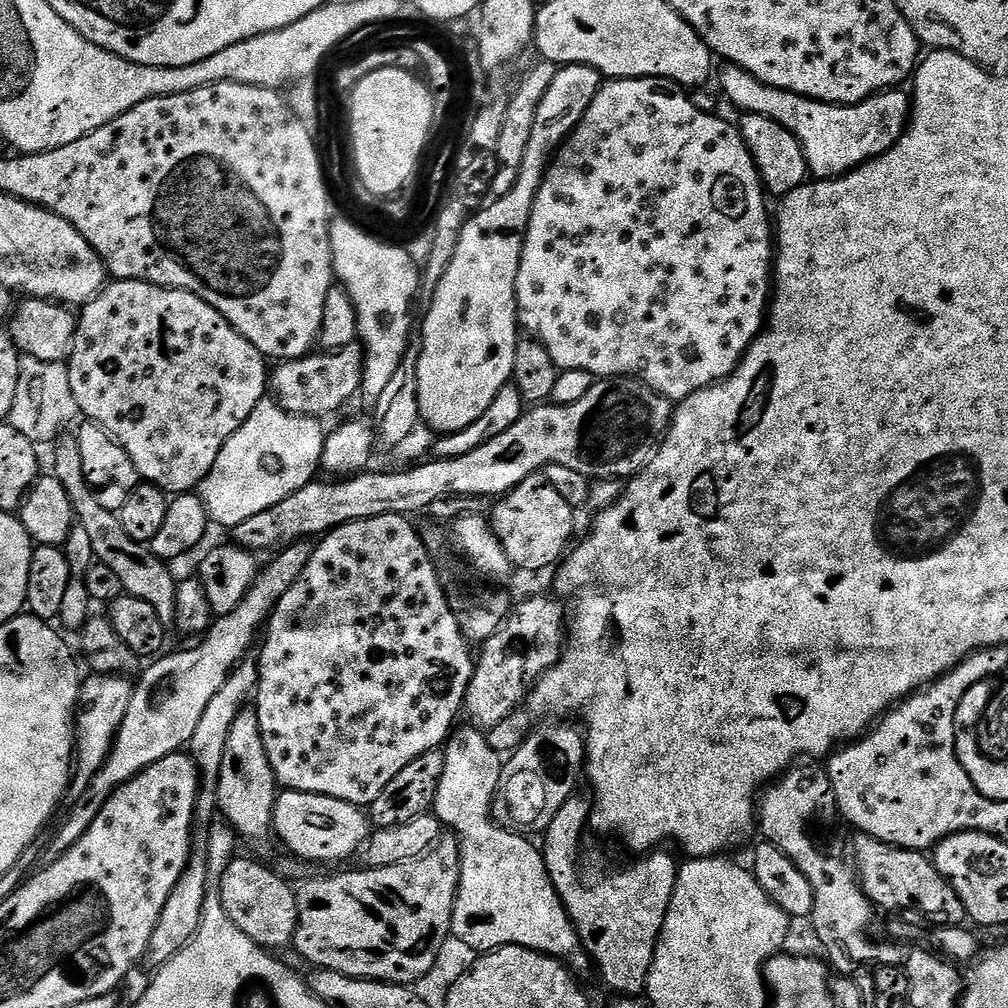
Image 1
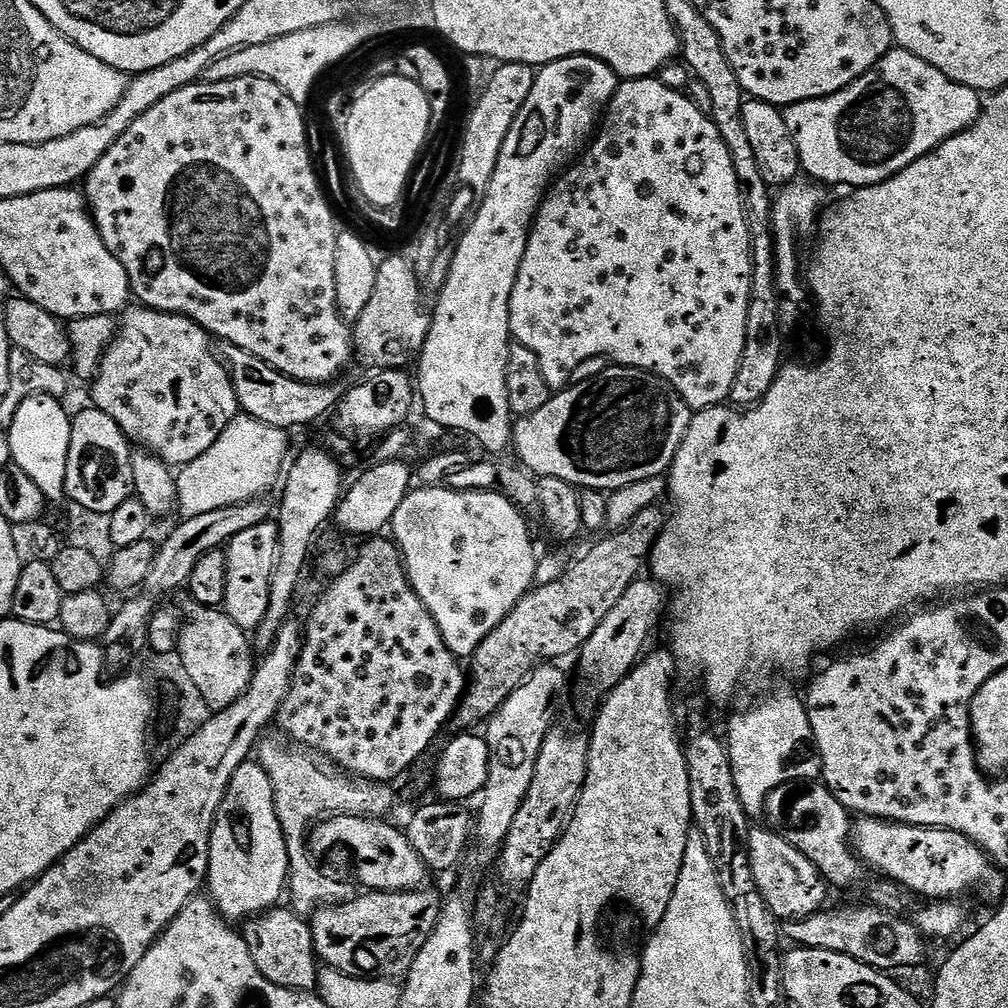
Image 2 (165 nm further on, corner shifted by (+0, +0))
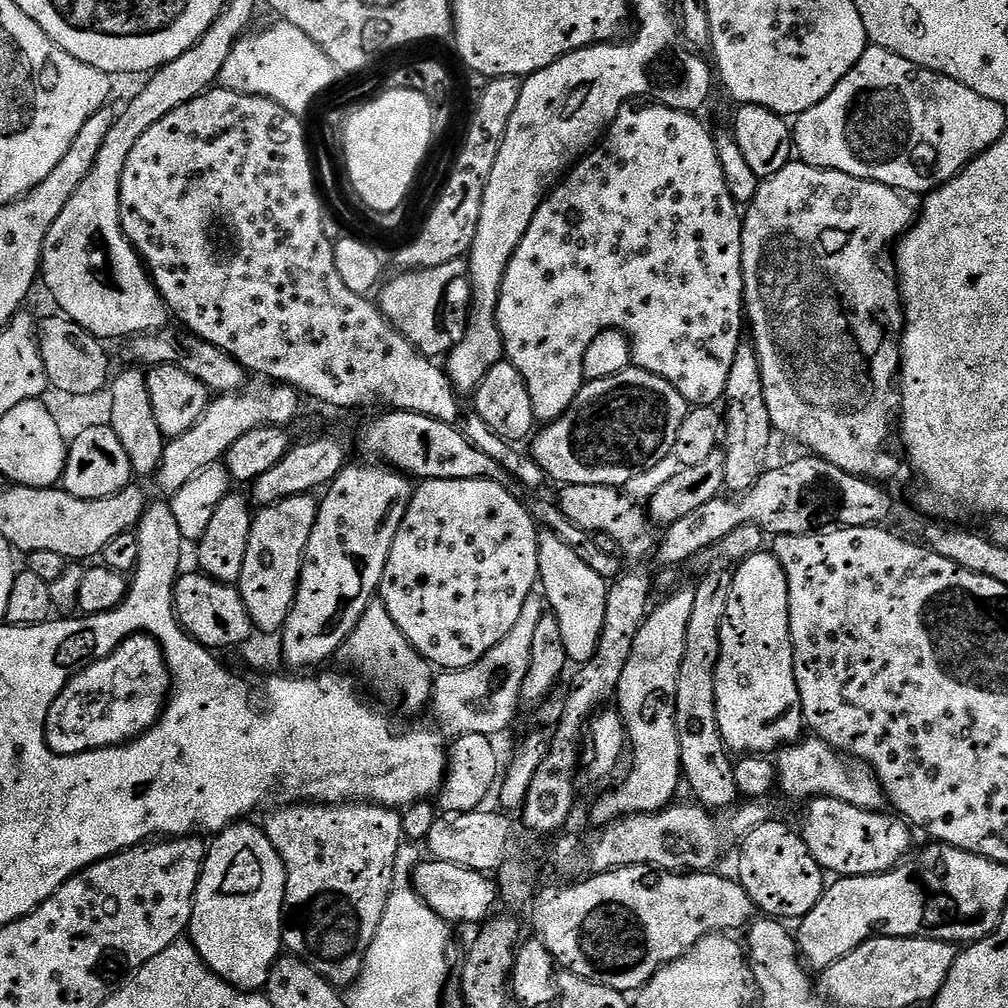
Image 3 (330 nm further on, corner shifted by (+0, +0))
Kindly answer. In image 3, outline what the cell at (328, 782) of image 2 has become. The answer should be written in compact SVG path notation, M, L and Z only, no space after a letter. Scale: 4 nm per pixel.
M301 802L281 807L280 812L276 812L268 821L263 821L264 833L270 838L274 850L284 863L286 870L286 894L284 895L284 934L282 944L291 955L298 957L302 962L306 962L322 978L326 978L337 989L344 990L356 983L360 976L360 971L366 958L366 950L370 942L374 942L374 934L378 934L378 926L382 922L382 914L386 910L388 895L392 889L392 879L394 878L394 858L398 854L403 834L403 815L395 808L383 808L380 804L370 804L367 802L341 802L331 806L317 804L315 802Z

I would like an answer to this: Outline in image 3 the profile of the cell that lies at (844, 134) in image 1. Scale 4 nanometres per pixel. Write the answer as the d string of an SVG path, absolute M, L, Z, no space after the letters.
M869 46L865 50L862 58L854 66L854 70L850 70L850 74L846 74L846 78L842 78L842 82L838 82L838 86L834 86L834 90L830 90L830 94L826 94L822 102L818 102L818 106L810 106L810 110L795 117L792 128L794 152L803 163L815 168L838 170L854 178L866 178L870 182L882 182L896 189L897 192L905 194L911 194L911 192L927 194L942 187L943 184L954 179L971 162L973 156L980 156L987 148L994 146L994 142L998 142L997 136L984 136L984 96L982 94L974 94L970 86L962 86L962 82L954 82L954 78L946 78L922 66L914 66L914 62L906 62L906 58L898 58L898 54L875 46Z

